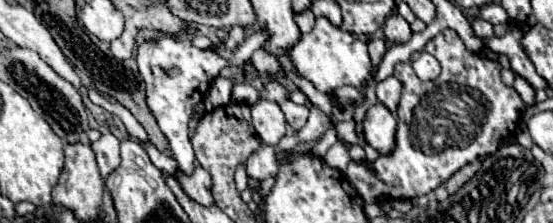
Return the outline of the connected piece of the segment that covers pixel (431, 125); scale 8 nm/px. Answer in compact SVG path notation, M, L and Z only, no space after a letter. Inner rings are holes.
M445 28L433 36L425 44L425 52L439 60L441 76L449 76L449 80L421 82L411 64L395 64L393 76L403 84L395 148L389 154L379 154L375 162L351 160L345 170L347 180L365 204L389 198L415 198L435 190L465 164L493 154L517 130L521 120L525 104L513 88L503 84L501 64L467 50L455 30Z

